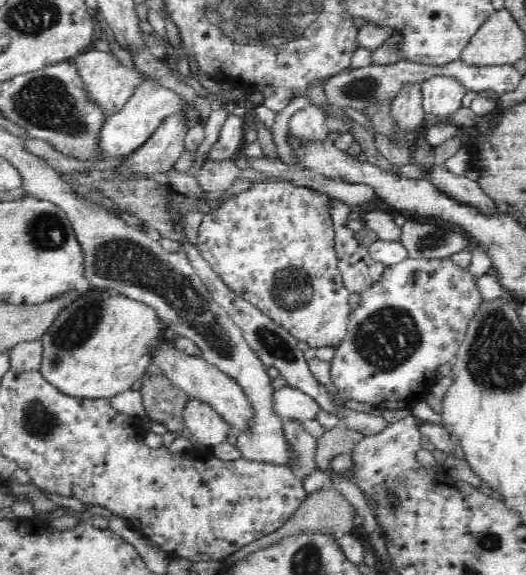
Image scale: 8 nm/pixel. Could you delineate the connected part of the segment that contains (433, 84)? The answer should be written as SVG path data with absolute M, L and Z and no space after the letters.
M433 77L422 84L422 105L427 121L434 122L439 117L448 117L463 108L461 100L467 89L453 77Z

